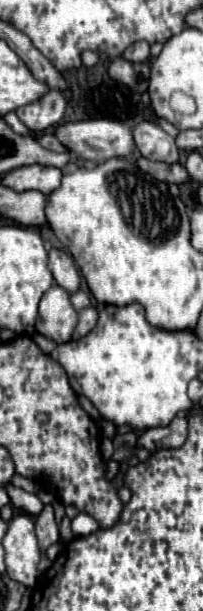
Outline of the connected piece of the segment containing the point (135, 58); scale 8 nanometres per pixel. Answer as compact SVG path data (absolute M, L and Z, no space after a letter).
M135 42L123 52L123 58L129 62L145 62L149 58L149 44L147 42Z

